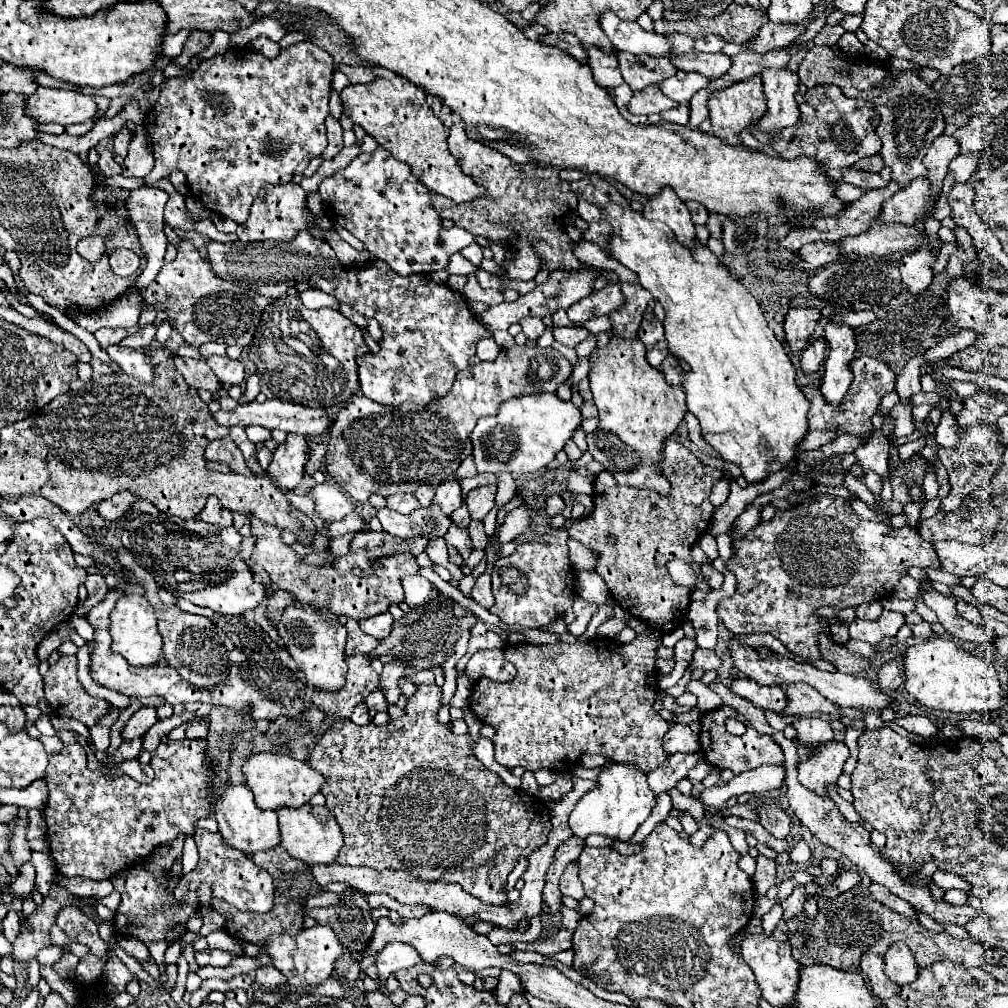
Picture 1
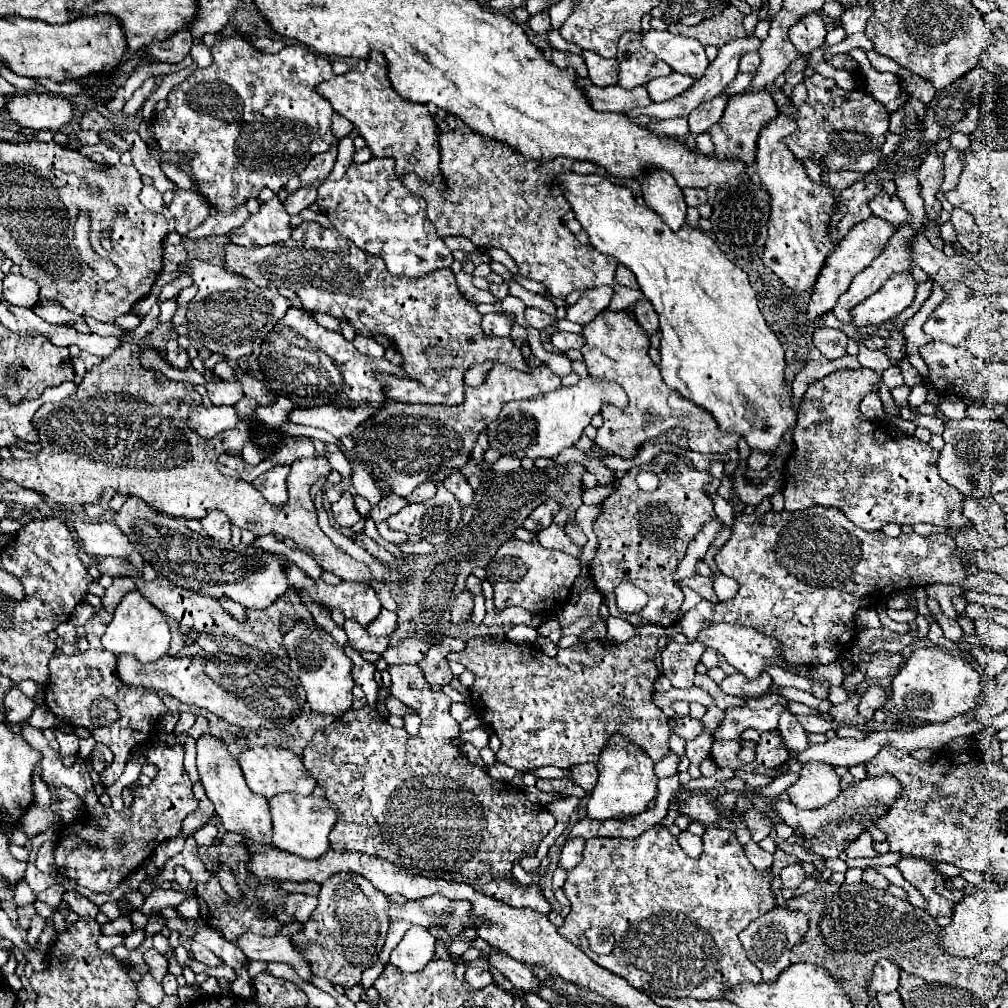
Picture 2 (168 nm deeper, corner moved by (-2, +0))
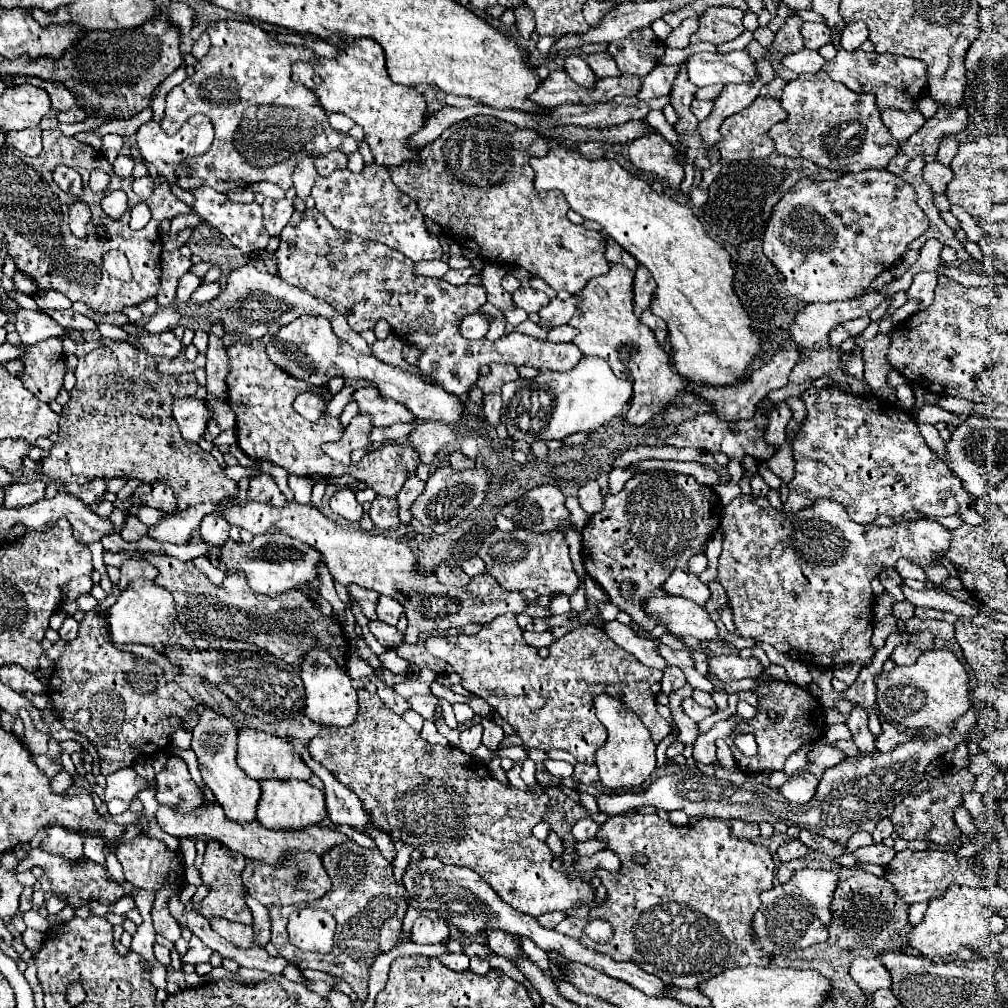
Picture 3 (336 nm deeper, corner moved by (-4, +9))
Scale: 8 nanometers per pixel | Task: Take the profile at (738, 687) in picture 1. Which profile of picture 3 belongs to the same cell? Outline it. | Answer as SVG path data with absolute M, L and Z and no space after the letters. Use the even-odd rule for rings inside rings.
M716 653L708 657L708 669L722 681L738 681L744 677L760 677L764 667L756 657L742 659L734 653Z

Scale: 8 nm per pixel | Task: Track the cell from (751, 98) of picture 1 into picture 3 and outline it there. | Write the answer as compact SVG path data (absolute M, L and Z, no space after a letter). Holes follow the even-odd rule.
M772 97L754 99L754 103L750 107L746 107L744 111L740 111L736 115L726 117L724 123L720 125L720 133L722 133L722 141L718 143L720 157L724 161L770 157L774 153L774 141L768 137L768 131L774 123L778 123L782 119L786 119L786 111L780 107L780 99L772 99Z

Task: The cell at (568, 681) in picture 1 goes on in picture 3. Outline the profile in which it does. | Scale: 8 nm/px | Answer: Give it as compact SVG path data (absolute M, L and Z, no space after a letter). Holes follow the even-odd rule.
M506 613L494 617L476 635L428 637L426 651L452 665L454 671L462 677L462 687L472 695L482 697L496 713L500 713L500 717L518 731L526 747L542 749L542 751L564 749L572 753L578 763L594 763L596 749L602 747L602 743L606 741L606 729L596 719L592 707L592 695L596 693L610 693L612 697L620 699L626 707L634 711L642 719L642 723L650 729L654 743L660 743L670 733L670 725L658 715L656 701L650 691L652 683L662 681L662 671L642 665L638 659L634 659L624 649L620 649L600 627L580 627L556 639L550 645L550 657L542 659L538 655L538 649L526 645L526 641L522 639L522 631L516 623L516 617L512 613Z

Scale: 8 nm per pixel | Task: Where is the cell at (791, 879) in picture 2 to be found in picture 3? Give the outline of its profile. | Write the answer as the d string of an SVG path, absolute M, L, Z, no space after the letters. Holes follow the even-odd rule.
M790 839L786 845L778 847L778 857L780 861L792 861L792 859L800 859L808 853L808 847L800 841L800 839Z

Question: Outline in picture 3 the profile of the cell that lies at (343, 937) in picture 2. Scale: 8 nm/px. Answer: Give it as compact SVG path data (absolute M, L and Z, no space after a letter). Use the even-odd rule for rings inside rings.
M350 839L350 843L342 843L342 847L332 847L330 851L326 851L326 855L322 855L322 863L324 863L326 873L332 879L332 889L322 899L302 903L302 907L310 905L316 909L326 909L336 917L338 925L336 925L332 951L326 954L306 952L290 945L286 923L294 907L272 907L270 909L272 945L278 949L280 957L298 965L300 969L318 969L334 977L340 977L350 987L354 985L354 992L364 1003L368 997L367 983L363 985L366 989L361 989L360 985L355 988L354 980L368 980L370 967L374 965L376 957L382 953L388 953L400 941L402 919L408 911L408 893L404 885L396 881L392 873L392 865L380 855L380 851L376 847L372 849L360 847L354 839ZM344 927L350 927L350 933L340 935Z

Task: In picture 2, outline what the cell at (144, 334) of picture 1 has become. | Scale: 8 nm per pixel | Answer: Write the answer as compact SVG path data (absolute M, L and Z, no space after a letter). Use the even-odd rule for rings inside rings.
M168 300L168 302L164 302L164 304L160 306L158 322L160 322L160 324L168 324L168 322L172 320L174 312L176 312L176 300Z

